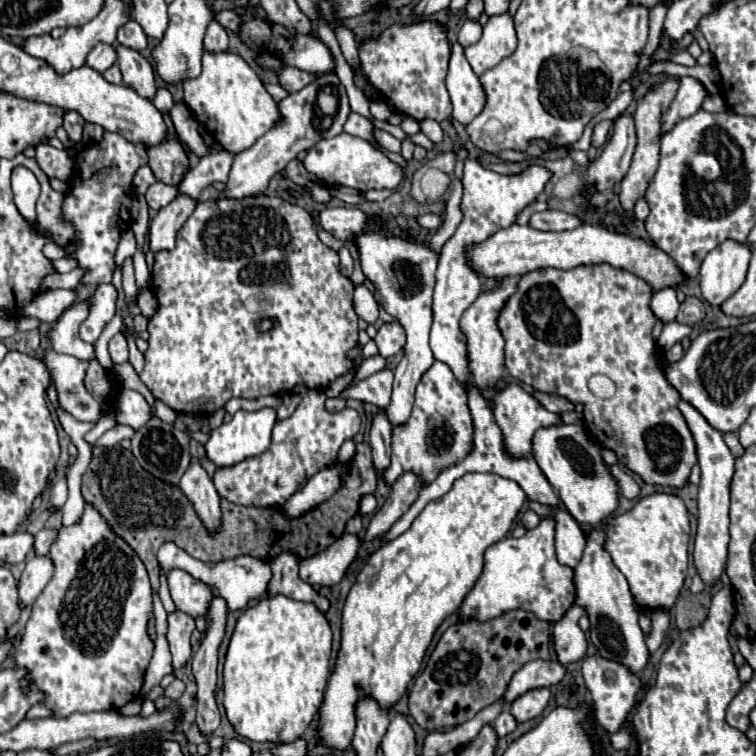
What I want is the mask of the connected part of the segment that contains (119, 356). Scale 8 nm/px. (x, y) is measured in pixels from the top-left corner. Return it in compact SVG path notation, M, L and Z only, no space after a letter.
M123 332L115 334L115 336L109 340L109 354L111 354L113 364L123 364L123 362L127 362L129 350L127 350L127 338L125 338Z

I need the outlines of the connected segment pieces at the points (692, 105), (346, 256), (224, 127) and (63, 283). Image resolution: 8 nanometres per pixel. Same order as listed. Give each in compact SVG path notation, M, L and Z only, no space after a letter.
M693 76L679 78L677 96L675 96L671 108L663 114L663 132L671 130L679 120L683 120L683 118L691 116L693 112L697 112L703 104L705 96L707 96L707 90L705 90L703 82L699 82Z
M341 248L341 250L339 250L339 258L341 258L341 266L339 266L341 274L343 274L343 276L351 276L351 272L353 272L353 264L355 264L351 252L349 252L347 248Z
M205 52L201 76L195 80L185 80L183 92L183 100L193 110L195 118L223 146L223 150L231 154L251 148L257 138L261 138L269 128L273 128L273 124L277 124L277 120L281 120L277 102L265 90L251 66L237 54Z
M75 268L69 274L51 274L51 276L47 276L43 280L43 290L45 288L49 288L49 290L55 290L55 288L75 288L77 284L81 284L85 274L87 272L81 270L81 268Z

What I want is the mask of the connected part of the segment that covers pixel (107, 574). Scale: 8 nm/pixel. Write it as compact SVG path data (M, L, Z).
M85 502L77 524L59 530L59 538L51 546L49 556L55 564L55 574L37 596L23 638L15 646L15 664L29 670L23 686L33 680L47 694L45 706L55 712L55 718L65 718L73 712L119 710L139 696L153 654L153 642L147 638L145 628L153 610L147 570L133 548L109 528L105 516L101 516L89 502Z

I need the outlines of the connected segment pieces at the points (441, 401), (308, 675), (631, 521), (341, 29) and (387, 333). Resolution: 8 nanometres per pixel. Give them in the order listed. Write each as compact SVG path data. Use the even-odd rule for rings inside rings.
M435 362L421 378L415 392L415 406L407 426L393 428L391 466L385 472L385 484L391 486L403 472L415 472L425 484L433 482L437 474L461 462L473 444L473 422L467 408L463 386L455 380L449 366Z
M283 594L265 596L243 610L237 620L223 666L225 710L233 728L255 742L293 742L303 736L305 728L319 712L329 678L331 660L331 626L325 614L313 602L297 602Z
M655 492L645 496L631 512L611 518L607 524L605 548L627 578L639 608L669 610L673 606L687 576L687 544L689 514L677 494Z
M337 22L335 36L337 36L337 42L339 42L341 50L343 50L345 60L351 64L351 68L355 68L359 64L359 58L357 58L357 44L355 44L353 30L349 30L347 26L343 26L341 22Z
M399 322L393 324L383 324L375 336L375 344L379 348L379 354L383 358L391 358L399 354L405 346L405 330L401 328Z

